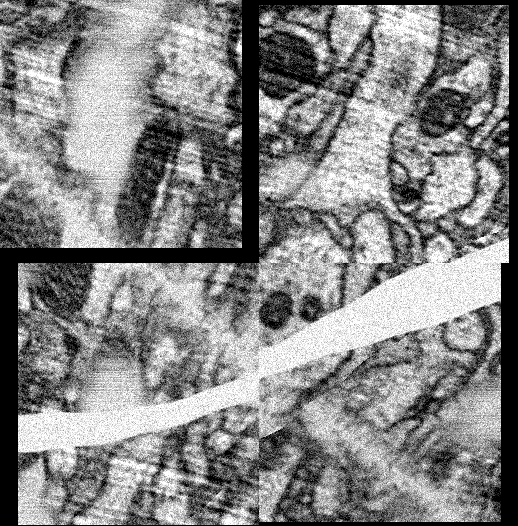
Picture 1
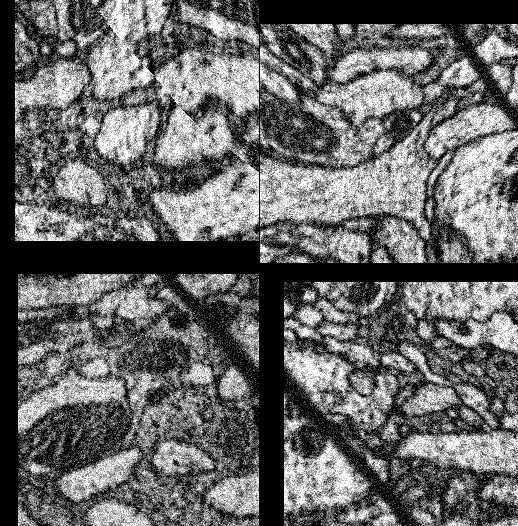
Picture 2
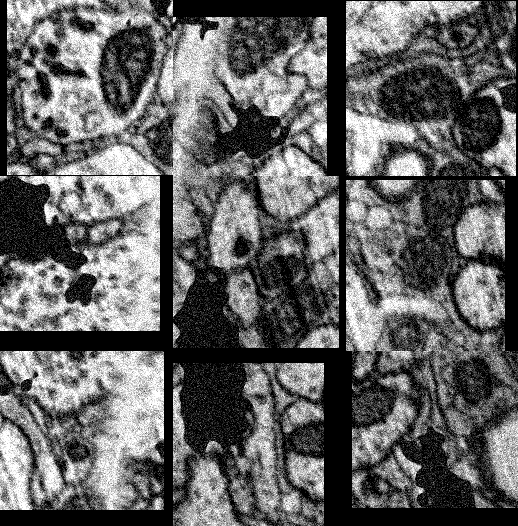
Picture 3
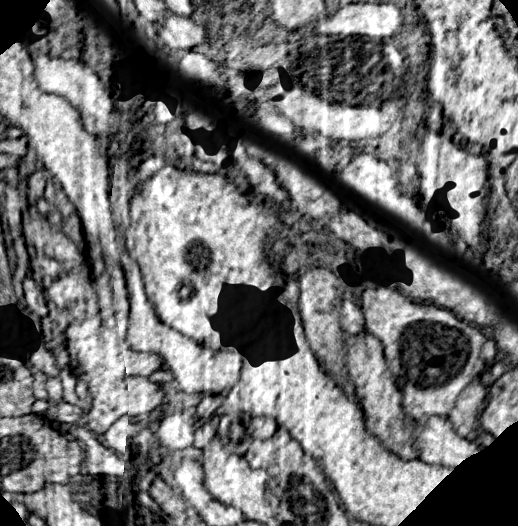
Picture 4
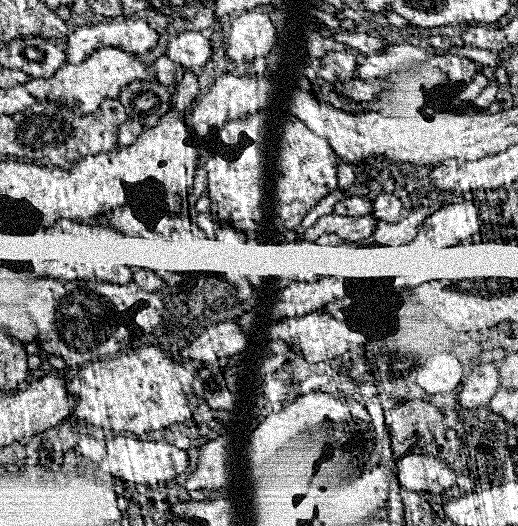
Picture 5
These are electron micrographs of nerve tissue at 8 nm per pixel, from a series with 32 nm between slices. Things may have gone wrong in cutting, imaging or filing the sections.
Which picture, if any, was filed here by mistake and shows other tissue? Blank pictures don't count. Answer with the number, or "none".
3

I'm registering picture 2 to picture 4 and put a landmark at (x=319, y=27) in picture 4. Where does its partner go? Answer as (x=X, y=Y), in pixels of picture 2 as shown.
(x=134, y=452)

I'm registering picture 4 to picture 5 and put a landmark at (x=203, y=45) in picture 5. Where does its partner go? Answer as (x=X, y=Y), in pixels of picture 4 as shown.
(x=168, y=422)

